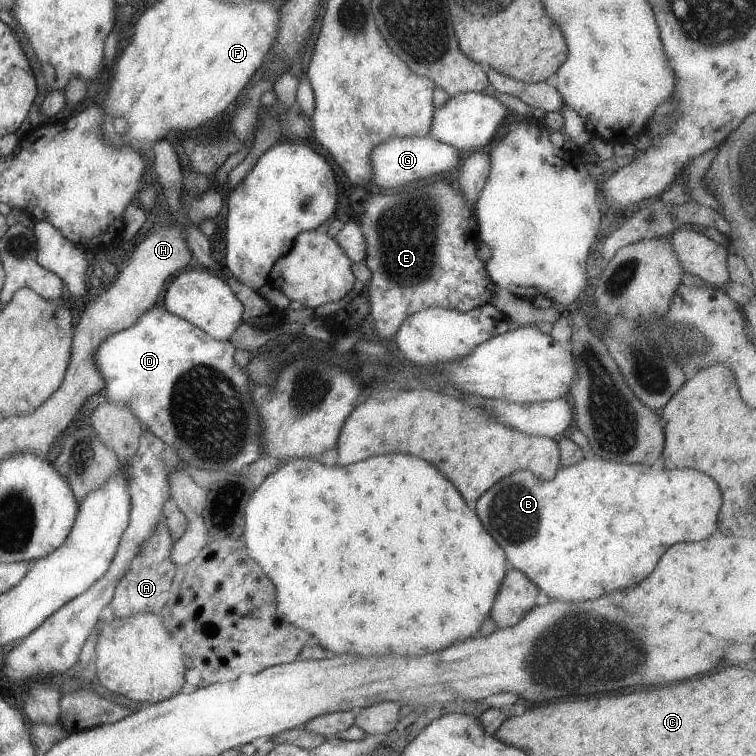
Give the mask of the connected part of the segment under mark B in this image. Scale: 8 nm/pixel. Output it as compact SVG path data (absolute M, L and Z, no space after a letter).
M591 456L582 458L579 462L566 465L555 472L555 476L548 480L541 480L535 474L531 474L529 470L517 470L511 472L508 476L501 478L499 482L495 482L487 492L483 492L477 502L475 502L475 514L479 514L479 520L483 524L483 528L487 530L487 534L501 546L506 556L507 564L513 569L517 569L523 573L536 588L545 593L551 600L567 601L567 600L591 600L611 590L617 588L625 588L625 586L635 586L637 582L641 582L655 566L655 562L659 560L659 556L675 542L695 542L695 540L703 540L709 534L713 533L715 528L715 520L717 520L717 510L721 504L721 494L715 486L715 482L711 482L711 478L707 478L705 474L699 474L697 470L663 470L659 468L645 468L643 465L633 465L631 463L614 463L606 461L599 457Z

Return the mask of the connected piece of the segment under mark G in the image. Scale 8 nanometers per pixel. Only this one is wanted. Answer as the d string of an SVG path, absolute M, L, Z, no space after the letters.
M429 134L426 135L404 135L403 137L392 137L377 144L371 153L372 177L371 180L379 188L389 188L391 192L411 182L452 172L458 164L459 152L434 140Z

